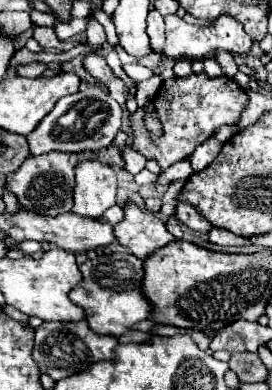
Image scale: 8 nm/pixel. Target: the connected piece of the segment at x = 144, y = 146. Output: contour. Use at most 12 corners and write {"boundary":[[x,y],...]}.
{"boundary":[[226,75],[172,77],[130,113],[130,145],[162,171],[218,127],[236,125],[246,93]]}

